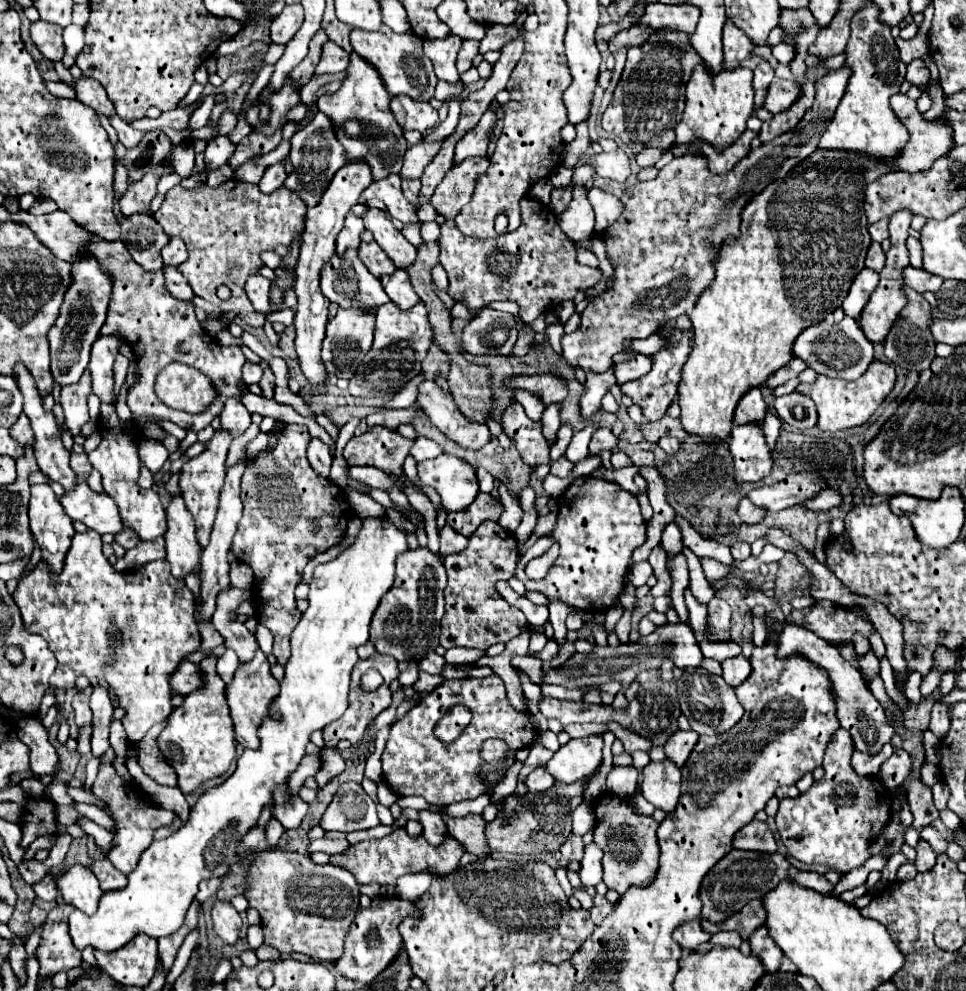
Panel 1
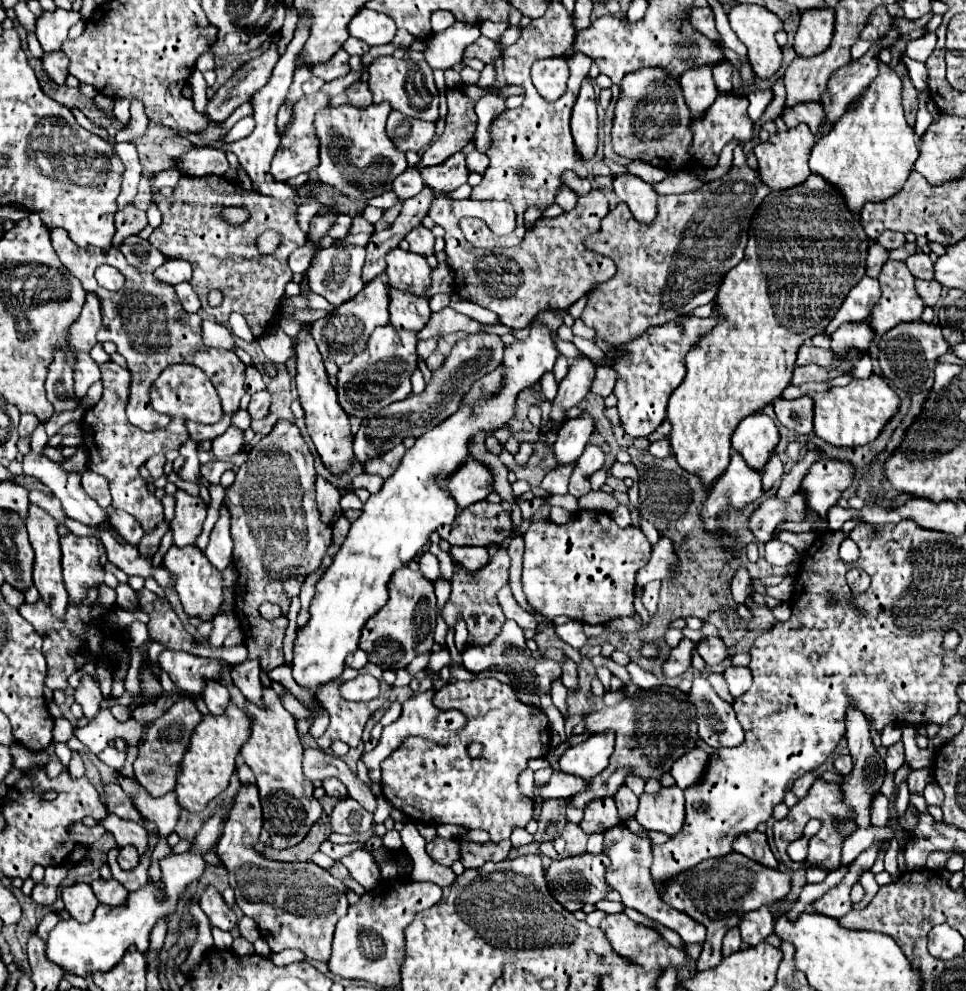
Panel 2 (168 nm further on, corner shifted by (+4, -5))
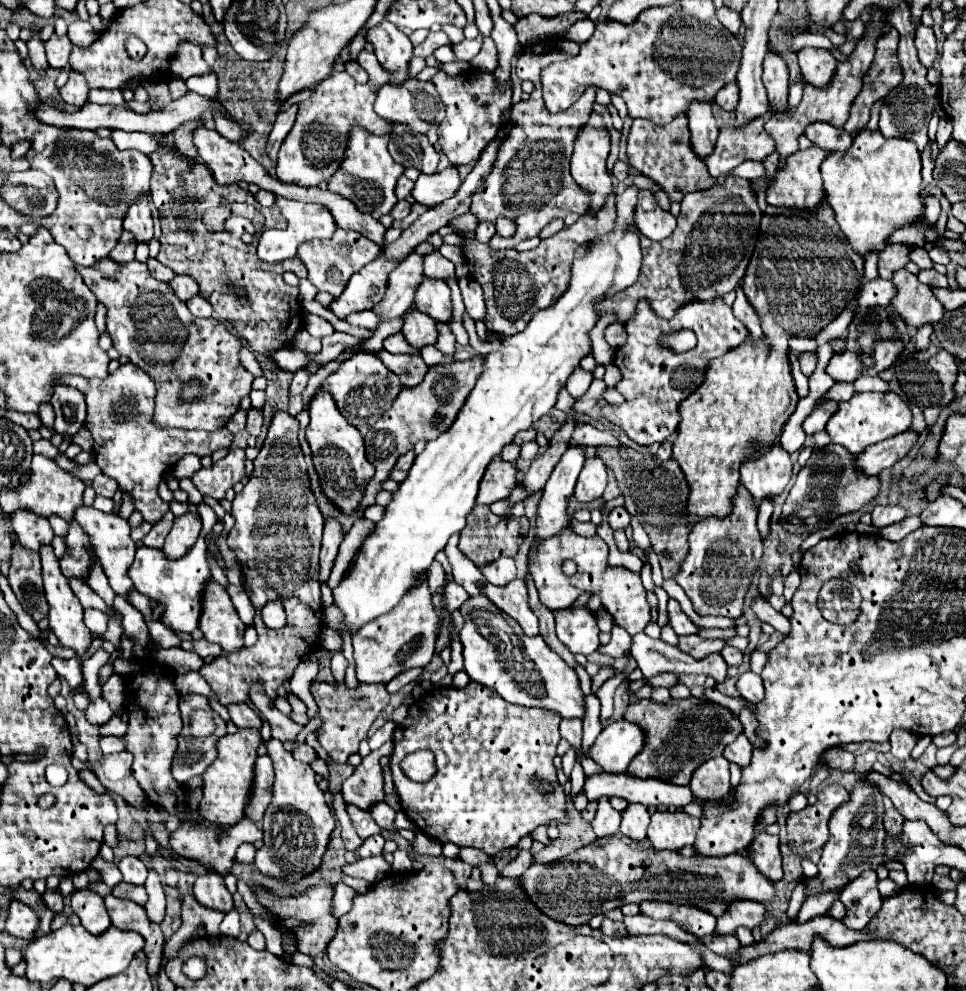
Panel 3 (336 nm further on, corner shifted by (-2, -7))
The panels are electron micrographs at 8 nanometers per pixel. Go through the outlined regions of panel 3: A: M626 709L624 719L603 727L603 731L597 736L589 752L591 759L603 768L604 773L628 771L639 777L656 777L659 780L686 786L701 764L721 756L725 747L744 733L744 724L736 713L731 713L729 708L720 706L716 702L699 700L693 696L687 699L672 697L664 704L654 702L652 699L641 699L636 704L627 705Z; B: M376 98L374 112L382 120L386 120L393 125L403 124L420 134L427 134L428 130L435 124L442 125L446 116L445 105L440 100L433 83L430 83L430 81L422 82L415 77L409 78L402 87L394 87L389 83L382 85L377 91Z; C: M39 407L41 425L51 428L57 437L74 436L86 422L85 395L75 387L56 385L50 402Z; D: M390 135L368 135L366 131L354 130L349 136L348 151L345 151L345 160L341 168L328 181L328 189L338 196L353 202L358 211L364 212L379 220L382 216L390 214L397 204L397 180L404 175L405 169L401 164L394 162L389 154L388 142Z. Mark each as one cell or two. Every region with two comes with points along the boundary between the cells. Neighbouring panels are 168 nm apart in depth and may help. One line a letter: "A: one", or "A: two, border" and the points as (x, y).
A: two, border (623, 719), (637, 723), (647, 735), (644, 748), (631, 761), (628, 770)
B: one
C: two, border (50, 401), (54, 411), (53, 429)
D: one

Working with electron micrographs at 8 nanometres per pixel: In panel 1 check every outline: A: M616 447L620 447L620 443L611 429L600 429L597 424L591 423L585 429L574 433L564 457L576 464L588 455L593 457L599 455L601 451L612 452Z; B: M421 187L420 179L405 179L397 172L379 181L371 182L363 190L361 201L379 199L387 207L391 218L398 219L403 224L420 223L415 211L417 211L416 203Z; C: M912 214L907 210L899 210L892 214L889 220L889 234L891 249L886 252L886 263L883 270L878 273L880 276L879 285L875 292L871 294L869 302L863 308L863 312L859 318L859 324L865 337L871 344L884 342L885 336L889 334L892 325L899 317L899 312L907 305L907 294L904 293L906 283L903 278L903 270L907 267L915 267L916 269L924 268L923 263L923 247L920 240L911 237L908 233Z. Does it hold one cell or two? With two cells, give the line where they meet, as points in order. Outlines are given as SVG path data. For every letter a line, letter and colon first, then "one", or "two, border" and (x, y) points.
A: two, border (597, 427), (589, 441), (589, 454)
B: two, border (402, 178), (402, 194), (415, 204)
C: two, border (909, 235), (906, 238), (905, 244), (910, 265)

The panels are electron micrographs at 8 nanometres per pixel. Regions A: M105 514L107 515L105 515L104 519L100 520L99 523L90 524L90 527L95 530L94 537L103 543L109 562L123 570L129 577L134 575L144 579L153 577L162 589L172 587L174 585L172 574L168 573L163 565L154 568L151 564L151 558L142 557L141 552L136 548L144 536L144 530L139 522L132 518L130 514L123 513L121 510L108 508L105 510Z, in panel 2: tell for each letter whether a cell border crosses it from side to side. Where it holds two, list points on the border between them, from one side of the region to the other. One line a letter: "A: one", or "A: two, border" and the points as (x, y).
A: two, border (111, 509), (107, 514), (109, 522), (127, 541), (135, 546)

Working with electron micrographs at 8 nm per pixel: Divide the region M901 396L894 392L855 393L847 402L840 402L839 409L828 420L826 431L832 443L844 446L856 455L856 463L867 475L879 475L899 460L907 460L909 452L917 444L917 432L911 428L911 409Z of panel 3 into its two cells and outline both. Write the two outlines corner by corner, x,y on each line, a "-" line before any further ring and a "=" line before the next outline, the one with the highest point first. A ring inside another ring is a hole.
860,392
855,393
847,402
840,402
839,409
828,420
826,431
832,443
844,446
854,455
866,452
867,447
881,443
882,440
902,434
911,428
911,409
901,396
894,392
=
910,429
882,440
881,443
873,444
873,447
867,447
861,455
856,455
857,466
867,475
879,475
879,472
891,468
899,460
907,460
917,440
917,432

